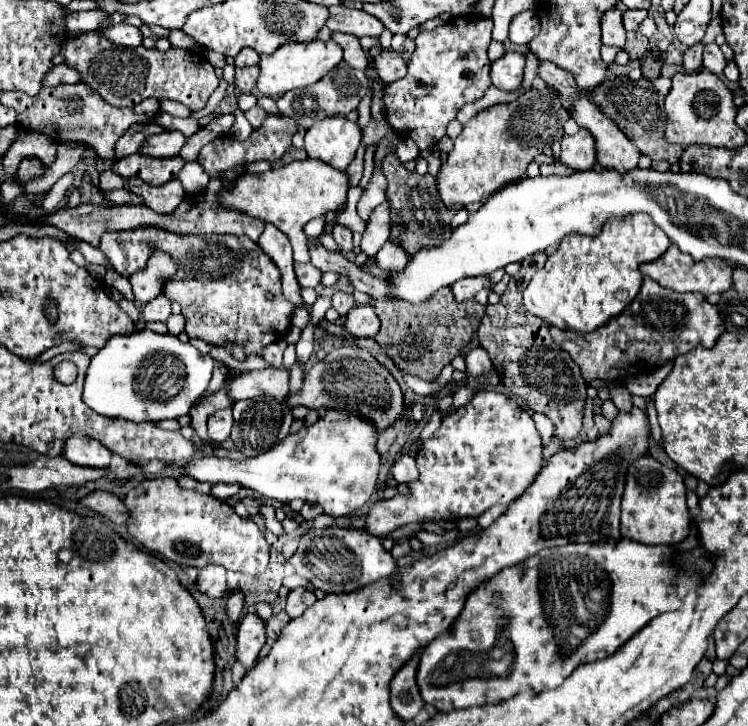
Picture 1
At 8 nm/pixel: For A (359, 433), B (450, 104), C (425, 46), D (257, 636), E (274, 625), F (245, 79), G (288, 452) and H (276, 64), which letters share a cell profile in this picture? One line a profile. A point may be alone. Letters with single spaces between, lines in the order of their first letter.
A G
B C
D
E
F
H

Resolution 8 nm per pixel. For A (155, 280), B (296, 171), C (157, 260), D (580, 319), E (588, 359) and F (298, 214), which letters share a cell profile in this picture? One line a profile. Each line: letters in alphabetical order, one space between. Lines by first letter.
A C
B F
D
E

